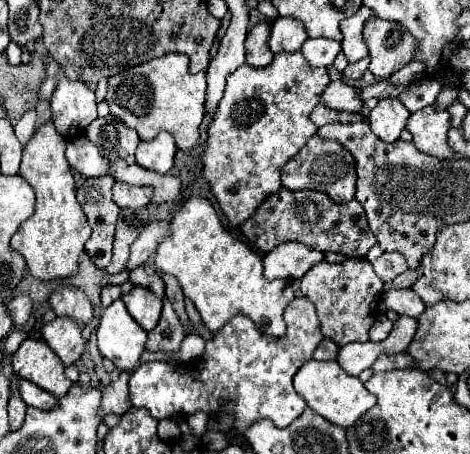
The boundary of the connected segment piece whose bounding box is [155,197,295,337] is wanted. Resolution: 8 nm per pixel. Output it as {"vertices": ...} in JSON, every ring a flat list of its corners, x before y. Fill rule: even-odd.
{"vertices":[[189,199,171,219,169,231,169,237,163,237,157,247,155,265,161,273,173,275,179,281,185,297,195,303,201,321,209,331,215,333,227,319,243,313,257,323,259,331,271,337,285,335,281,313,295,297,293,287,283,279,267,281,263,277,261,257,221,225,213,205,207,199]]}

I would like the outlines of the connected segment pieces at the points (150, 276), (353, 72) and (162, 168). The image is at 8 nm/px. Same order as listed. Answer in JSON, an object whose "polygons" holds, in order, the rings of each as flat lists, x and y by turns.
{"polygons":[[[145,265,145,267,137,267,135,271,129,273,129,281,131,281,133,285,151,289,159,299,165,299,165,283,163,283,161,275,159,275,155,269,151,269,151,267,147,267,147,265]],[[363,57,359,63,347,65,347,69,343,71,343,77,347,81,359,81,367,69,369,69,369,57]],[[163,131,151,141,141,141,137,147,135,159,137,159,137,165,165,175,173,167,175,151,177,147,175,147,173,137]]]}

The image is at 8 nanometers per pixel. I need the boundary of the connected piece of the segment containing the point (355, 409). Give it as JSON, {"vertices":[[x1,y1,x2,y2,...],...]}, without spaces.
{"vertices":[[307,361,293,377,293,385,295,391,305,399,309,409,313,409,317,415,343,429,351,427,361,415,365,415,377,403,375,395,371,395,357,377,347,375,337,361]]}

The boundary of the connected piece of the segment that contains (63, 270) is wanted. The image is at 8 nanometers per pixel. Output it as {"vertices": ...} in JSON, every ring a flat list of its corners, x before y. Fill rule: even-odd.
{"vertices":[[47,121,23,147,19,175,31,183,37,203,33,215,21,223,17,233,11,237,11,247,25,257,27,269,37,279,69,277,77,273,79,255,83,253,83,245,91,235,91,225,75,197,75,179,65,159,65,145,67,141,55,131,53,121]]}

